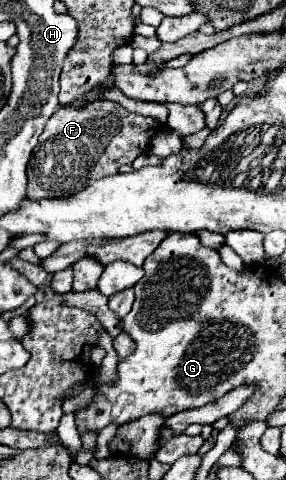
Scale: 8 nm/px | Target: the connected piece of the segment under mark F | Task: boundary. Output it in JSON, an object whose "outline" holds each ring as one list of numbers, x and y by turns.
{"outline":[[94,101,84,109,58,107,48,119,40,141,28,163,28,199,54,199,70,197,100,177,118,173,118,167,132,163,148,149,148,141,162,125,150,117,128,113,114,101]]}

